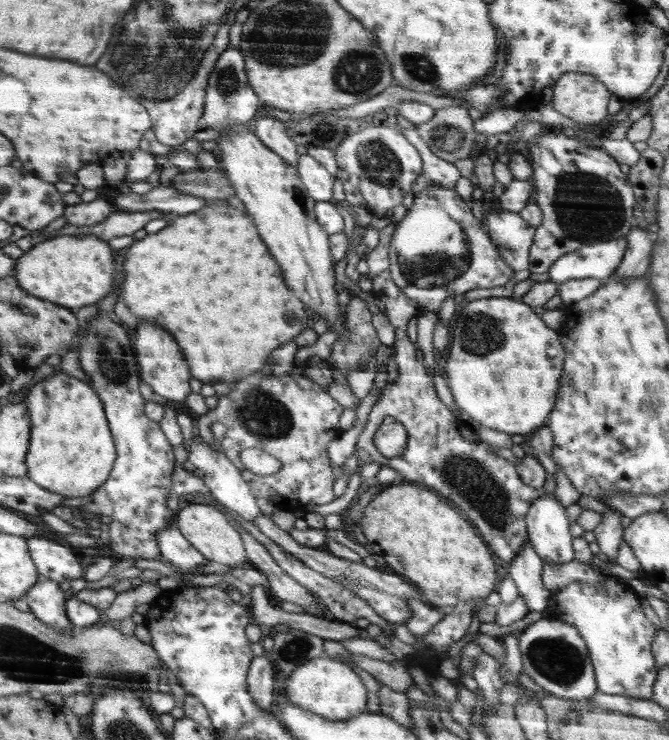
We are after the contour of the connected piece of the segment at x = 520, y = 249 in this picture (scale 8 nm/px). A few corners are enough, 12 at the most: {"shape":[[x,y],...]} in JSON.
{"shape":[[488,211],[497,250],[514,269],[505,285],[484,294],[508,298],[530,278],[536,228],[519,213]]}

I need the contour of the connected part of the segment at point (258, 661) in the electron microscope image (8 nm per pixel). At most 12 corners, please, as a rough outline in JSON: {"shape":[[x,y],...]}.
{"shape":[[263,654],[253,658],[249,693],[271,711],[274,665]]}

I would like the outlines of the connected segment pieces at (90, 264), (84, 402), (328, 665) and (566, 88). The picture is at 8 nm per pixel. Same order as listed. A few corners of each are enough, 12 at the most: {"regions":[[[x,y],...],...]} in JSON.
{"regions":[[[58,236],[18,259],[28,293],[75,310],[110,296],[116,252]],[[60,371],[28,394],[29,476],[94,496],[117,457],[105,402]],[[322,656],[286,680],[288,703],[334,721],[366,711],[366,686]],[[567,73],[552,90],[556,112],[602,125],[610,90],[590,74]]]}

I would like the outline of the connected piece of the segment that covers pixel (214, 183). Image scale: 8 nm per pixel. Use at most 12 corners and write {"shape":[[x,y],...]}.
{"shape":[[224,171],[178,173],[170,188],[200,198],[234,196]]}

